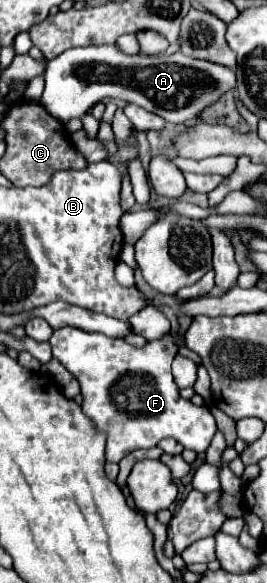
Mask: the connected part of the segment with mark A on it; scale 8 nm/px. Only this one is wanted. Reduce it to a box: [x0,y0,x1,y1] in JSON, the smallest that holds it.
[41,45,235,123]

